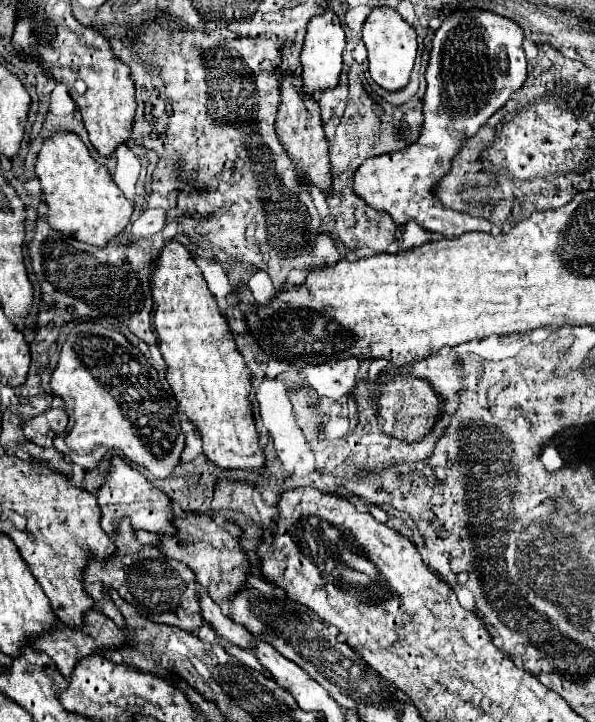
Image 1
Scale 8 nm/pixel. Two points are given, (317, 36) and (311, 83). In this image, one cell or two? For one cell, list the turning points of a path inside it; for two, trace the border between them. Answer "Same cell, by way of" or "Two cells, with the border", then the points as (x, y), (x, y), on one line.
Same cell, by way of (314, 80)

